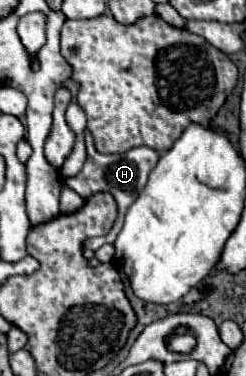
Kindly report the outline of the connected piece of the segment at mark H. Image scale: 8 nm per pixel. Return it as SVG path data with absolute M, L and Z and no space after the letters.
M87 129L85 130L85 146L87 153L85 166L83 166L83 170L81 170L75 178L65 180L65 186L73 188L73 190L75 190L81 198L85 198L85 200L87 200L89 196L97 194L97 192L109 192L109 194L113 194L113 198L115 198L115 202L117 202L117 206L119 206L119 212L117 212L117 218L115 218L115 224L113 224L111 232L109 232L107 236L87 238L87 240L83 242L85 248L97 250L99 246L103 246L103 244L107 244L107 242L109 242L109 244L115 242L115 238L117 238L117 234L119 234L119 230L121 230L121 226L123 226L125 212L127 212L129 206L135 202L135 198L137 198L139 192L143 190L143 186L147 184L147 176L149 176L149 172L155 168L155 164L157 164L157 160L159 160L159 154L157 154L153 148L149 148L149 146L131 148L131 150L125 152L125 154L99 154L99 152L95 150L95 146L93 146L93 137Z

